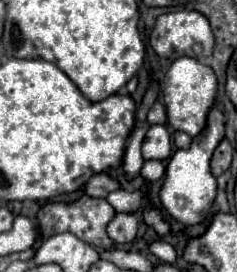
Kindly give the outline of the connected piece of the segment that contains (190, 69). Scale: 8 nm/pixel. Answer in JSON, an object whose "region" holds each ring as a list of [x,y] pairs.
{"region":[[[179,57],[165,73],[165,79],[161,83],[163,89],[163,101],[167,107],[167,121],[175,131],[183,131],[191,137],[197,137],[205,127],[205,117],[211,105],[215,103],[217,93],[217,79],[209,65],[199,63],[193,57]]]}

